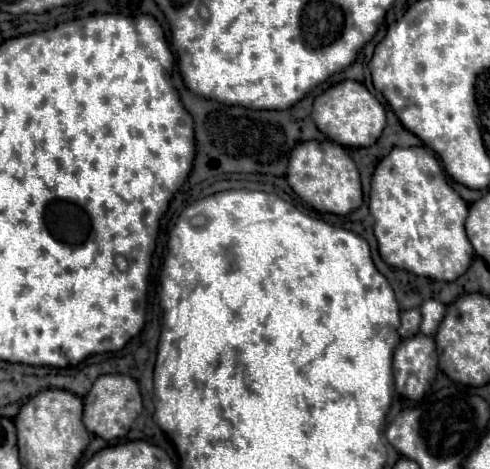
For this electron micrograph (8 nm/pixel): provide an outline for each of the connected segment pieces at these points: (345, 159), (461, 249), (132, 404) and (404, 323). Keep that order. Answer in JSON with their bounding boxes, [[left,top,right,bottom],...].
[[286,140,362,214],[368,146,474,282],[84,374,142,440],[398,308,422,338]]

